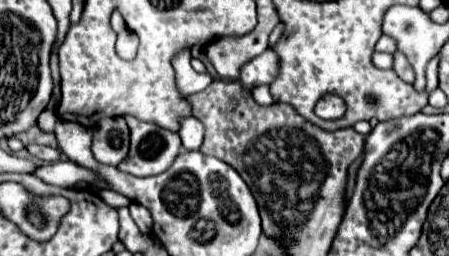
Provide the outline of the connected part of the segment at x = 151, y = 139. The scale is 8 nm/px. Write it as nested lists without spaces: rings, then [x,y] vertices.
[[[131,115],[123,119],[131,131],[131,149],[117,167],[137,177],[159,175],[169,169],[175,155],[181,151],[179,135]]]

